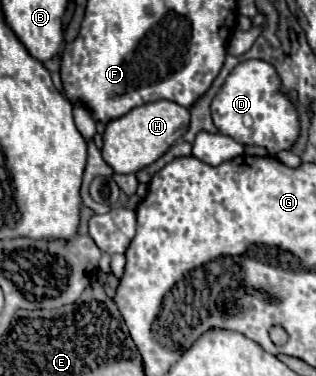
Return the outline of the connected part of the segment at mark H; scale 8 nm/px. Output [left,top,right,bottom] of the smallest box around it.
[103,101,189,173]

